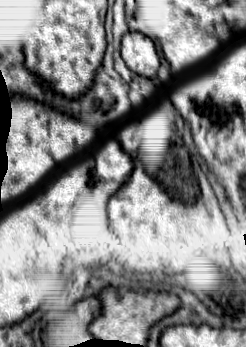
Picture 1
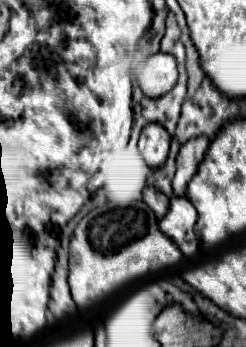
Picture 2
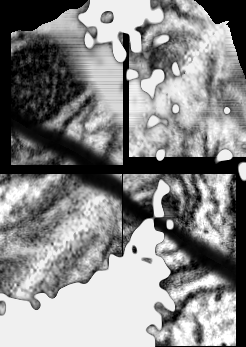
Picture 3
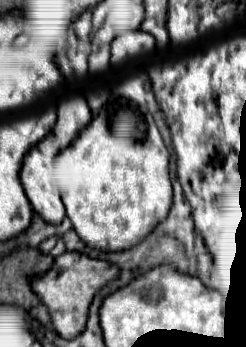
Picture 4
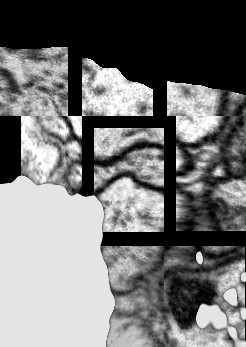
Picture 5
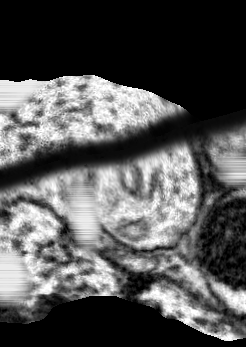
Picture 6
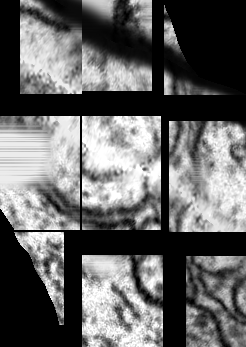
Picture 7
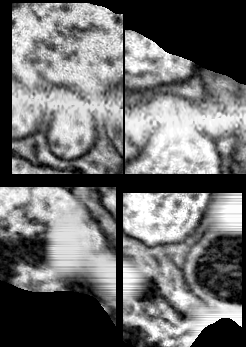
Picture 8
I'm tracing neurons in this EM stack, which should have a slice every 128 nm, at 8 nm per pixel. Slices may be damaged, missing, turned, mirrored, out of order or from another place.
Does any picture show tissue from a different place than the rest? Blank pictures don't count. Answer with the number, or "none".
3

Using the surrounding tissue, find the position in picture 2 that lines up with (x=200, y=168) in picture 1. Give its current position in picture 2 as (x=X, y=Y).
(x=71, y=232)

